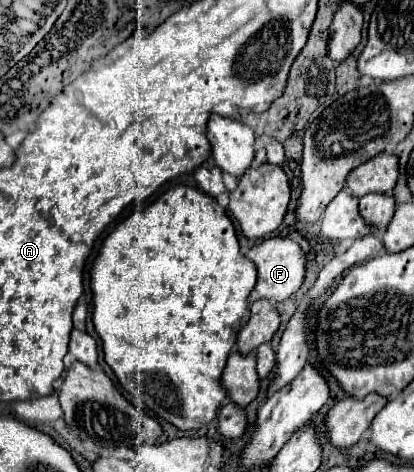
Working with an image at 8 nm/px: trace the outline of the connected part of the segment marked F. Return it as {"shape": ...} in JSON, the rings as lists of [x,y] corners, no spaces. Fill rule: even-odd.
{"shape":[[[268,238],[262,244],[250,248],[246,256],[248,256],[248,260],[252,260],[256,264],[256,270],[258,270],[258,282],[248,296],[250,304],[256,302],[256,300],[262,300],[262,298],[282,302],[300,288],[302,278],[304,278],[306,256],[296,242],[286,240],[286,238]]]}

